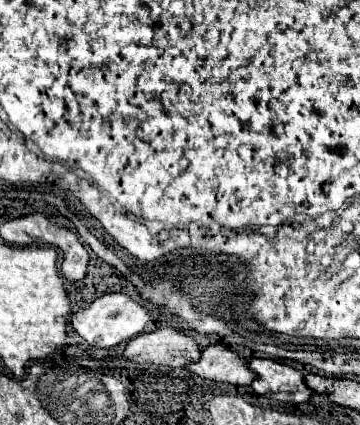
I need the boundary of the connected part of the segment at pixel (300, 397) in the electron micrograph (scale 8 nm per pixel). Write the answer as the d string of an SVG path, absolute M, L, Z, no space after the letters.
M252 359L250 369L258 373L252 389L258 395L284 403L304 403L314 393L304 385L304 371L276 359Z

